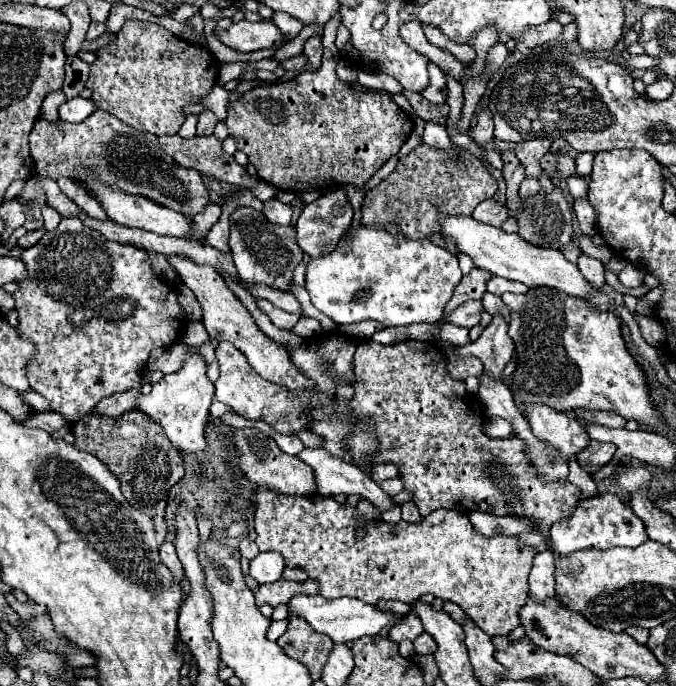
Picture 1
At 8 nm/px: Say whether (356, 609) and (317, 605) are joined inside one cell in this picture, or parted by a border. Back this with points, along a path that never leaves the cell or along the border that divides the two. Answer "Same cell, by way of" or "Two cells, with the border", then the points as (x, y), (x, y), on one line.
Same cell, by way of (335, 611)

